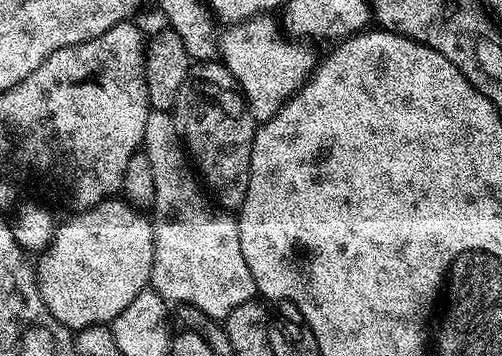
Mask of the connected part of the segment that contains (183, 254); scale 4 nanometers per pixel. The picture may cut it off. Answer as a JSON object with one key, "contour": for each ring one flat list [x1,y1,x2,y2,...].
{"contour":[[149,111,142,150,147,153,153,167,153,209,177,208,180,212,205,212,208,215,188,216,185,220,152,220,155,256,151,287,173,305,189,304,202,315,213,316,216,322,223,321,234,306,242,306,242,302,257,295,254,274,250,274,250,266,246,266,246,258,242,258,237,217,222,214,206,195,190,157,180,143,171,112]]}

